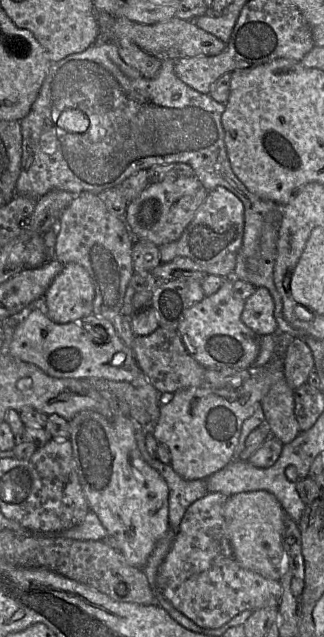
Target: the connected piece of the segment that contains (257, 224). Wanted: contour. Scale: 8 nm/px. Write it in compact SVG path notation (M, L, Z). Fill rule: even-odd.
M96 43L83 52L52 62L39 95L30 113L21 121L22 160L16 184L16 195L39 199L60 190L75 195L83 191L95 194L119 187L124 180L140 170L149 170L162 164L189 164L206 190L223 186L234 193L244 205L244 235L237 254L233 276L257 287L269 290L274 301L274 317L278 331L293 337L308 335L298 332L283 316L283 303L274 283L277 241L282 220L283 205L262 199L252 193L234 174L227 155L221 122L225 104L215 101L209 94L200 93L182 80L174 71L177 59L159 58L161 67L152 79L144 78L120 56L115 43ZM260 253L260 267L251 272L246 268L247 258Z

